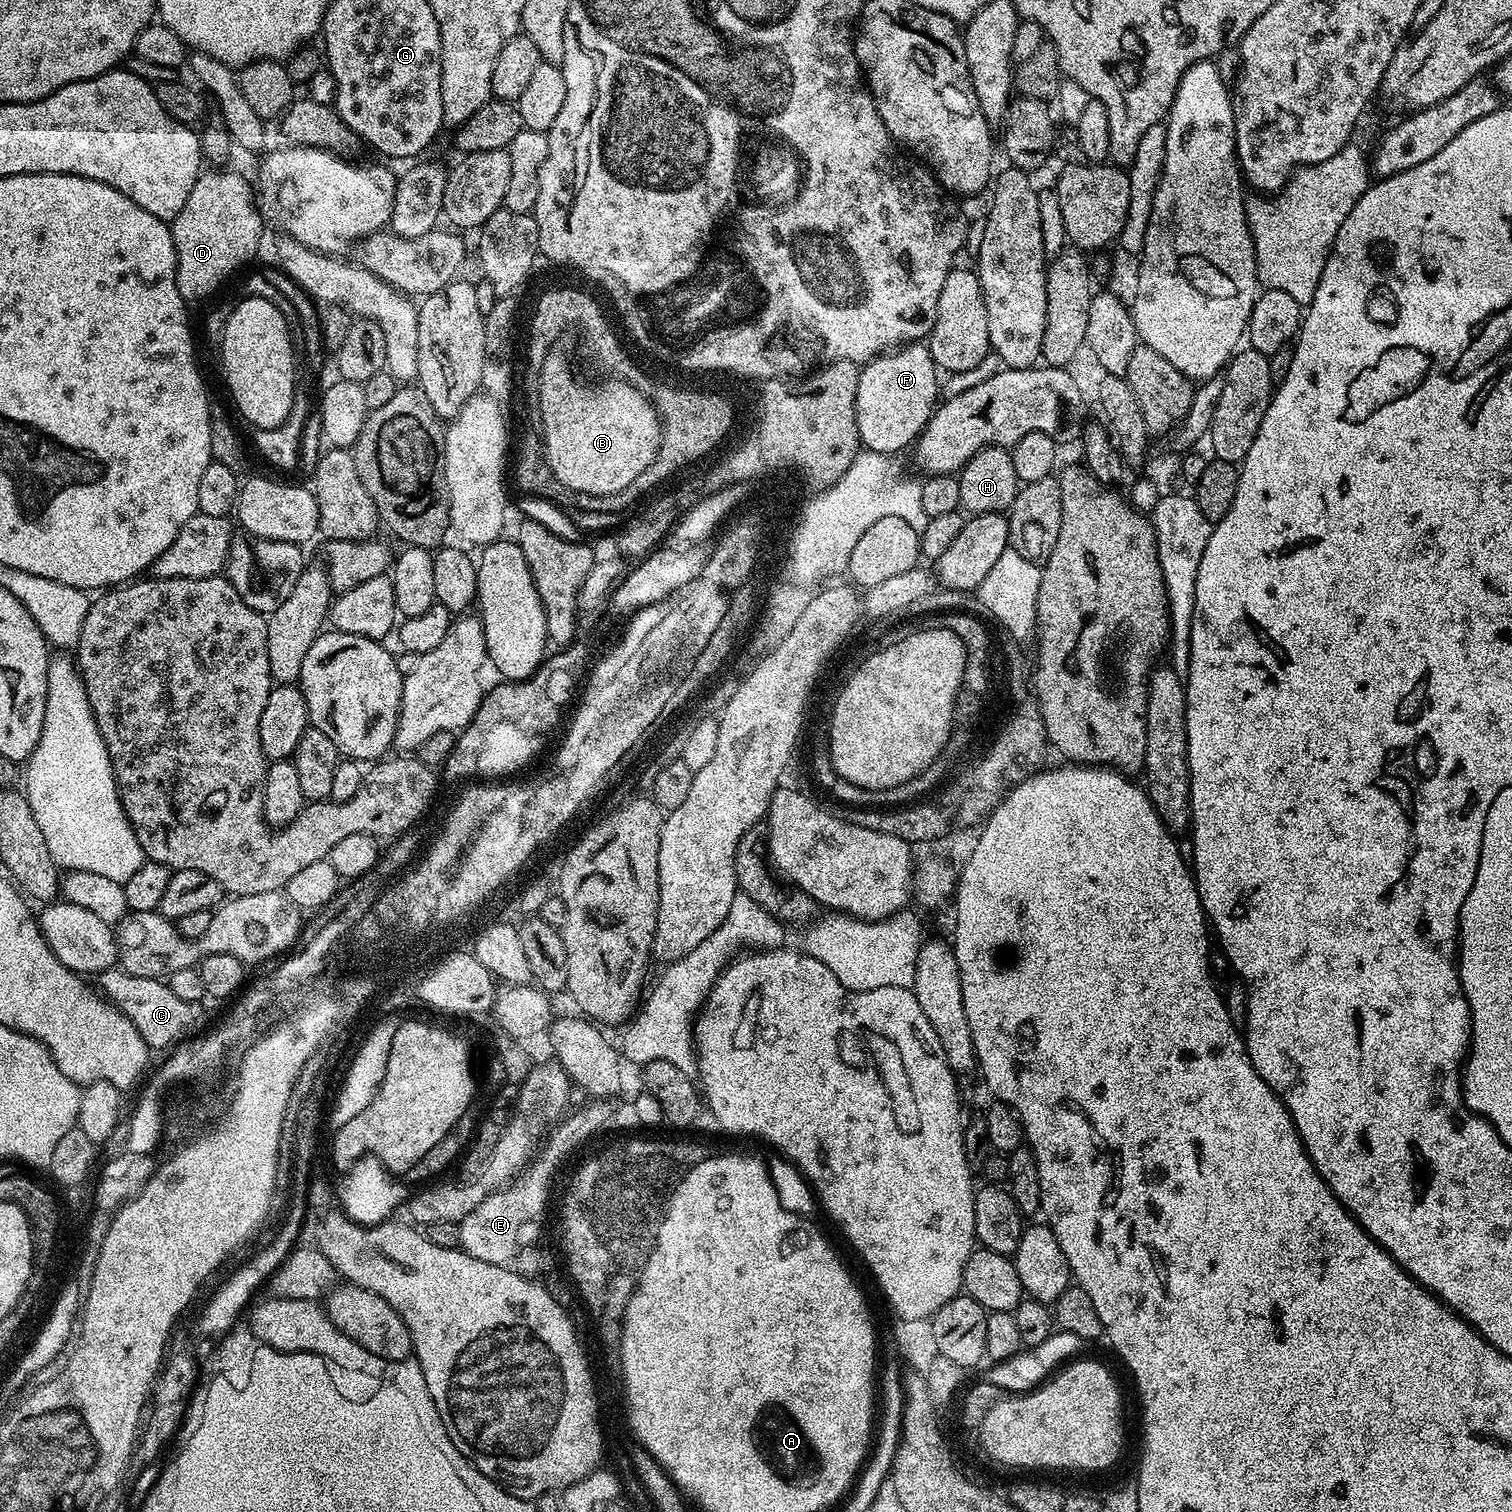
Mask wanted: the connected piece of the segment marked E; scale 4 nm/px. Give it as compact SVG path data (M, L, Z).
M562 1135L553 1142L543 1144L533 1160L518 1175L486 1197L466 1218L460 1220L458 1244L464 1252L479 1261L506 1266L520 1256L518 1254L524 1247L528 1245L528 1248L538 1240L536 1238L544 1222L552 1178L561 1162L574 1150L568 1142L569 1137Z

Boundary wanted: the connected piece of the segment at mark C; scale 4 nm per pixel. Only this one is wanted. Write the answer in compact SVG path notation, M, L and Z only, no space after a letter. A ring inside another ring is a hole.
M113 966L99 973L98 980L99 991L106 994L107 999L111 1000L124 1016L130 1018L130 1022L140 1031L149 1049L171 1049L205 1027L203 1026L205 1005L182 1002L182 998L177 998L174 990L170 990L163 979L147 980L125 972L123 967Z

